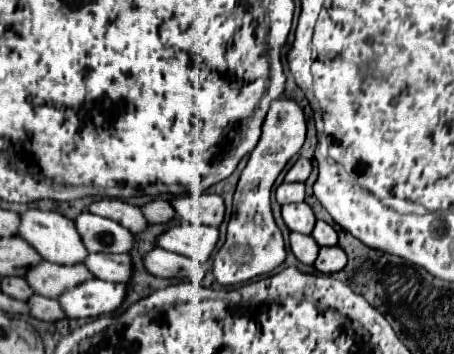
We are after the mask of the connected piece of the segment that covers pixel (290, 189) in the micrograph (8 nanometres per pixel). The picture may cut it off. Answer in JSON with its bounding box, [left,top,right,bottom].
[276,182,304,204]

